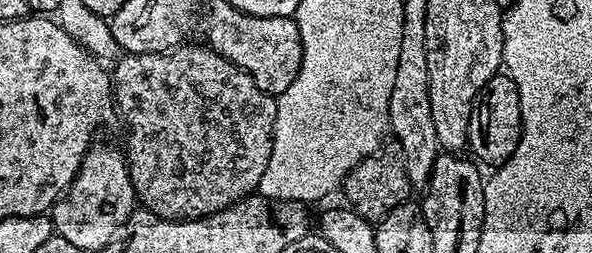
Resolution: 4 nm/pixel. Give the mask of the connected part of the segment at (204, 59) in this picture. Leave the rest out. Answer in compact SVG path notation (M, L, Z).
M206 44L175 46L164 54L124 54L115 66L116 71L113 69L110 74L112 100L115 113L124 121L124 126L128 129L128 150L126 149L128 175L136 189L139 205L143 209L154 212L159 218L173 218L176 222L205 218L214 212L225 210L227 206L232 206L238 200L247 198L259 187L262 172L266 172L266 164L270 160L272 151L272 133L276 127L276 98L262 92L245 70L240 70L234 63L223 58L218 52L214 52Z

